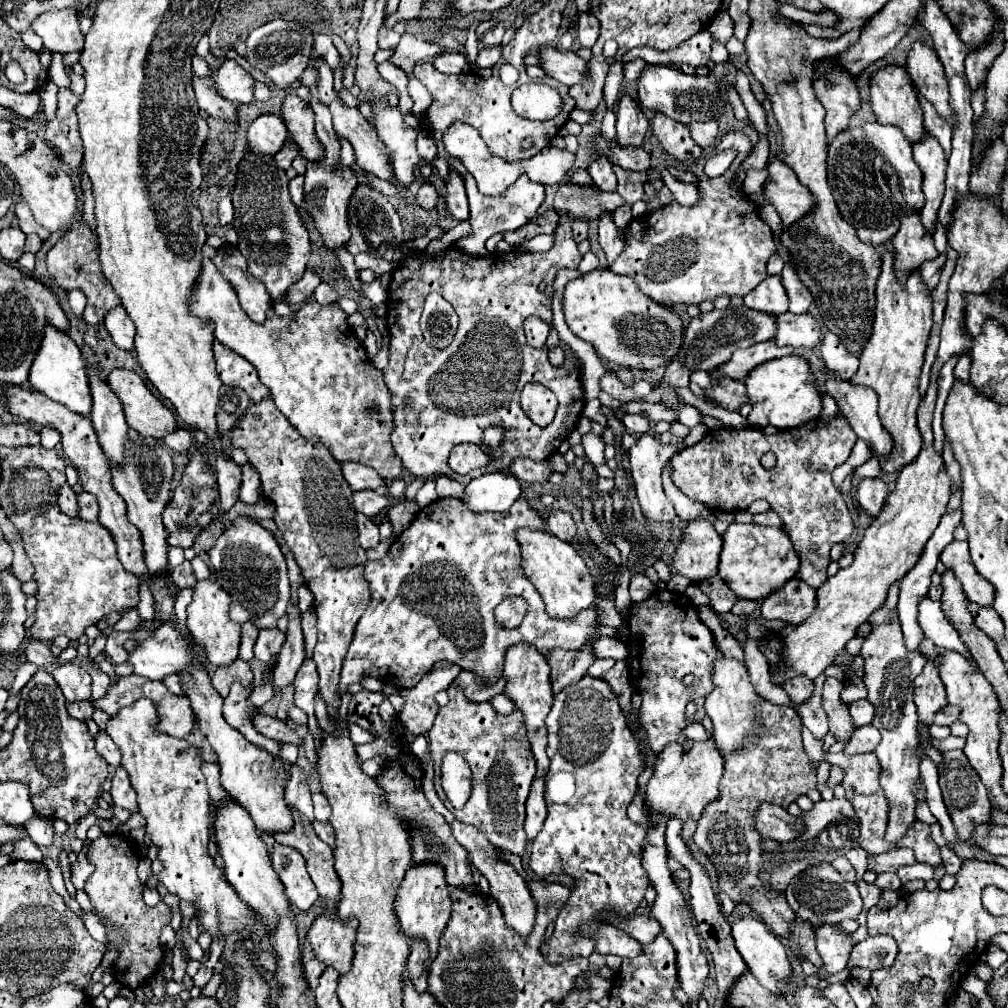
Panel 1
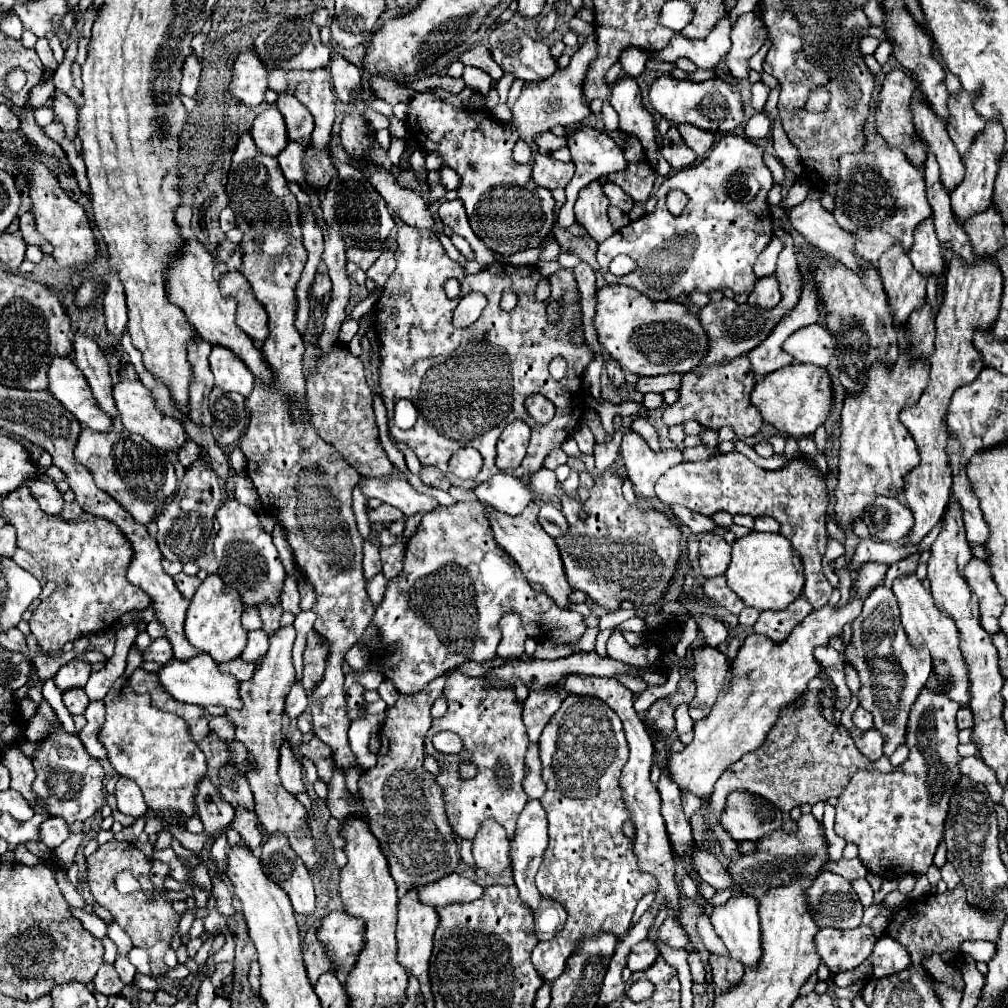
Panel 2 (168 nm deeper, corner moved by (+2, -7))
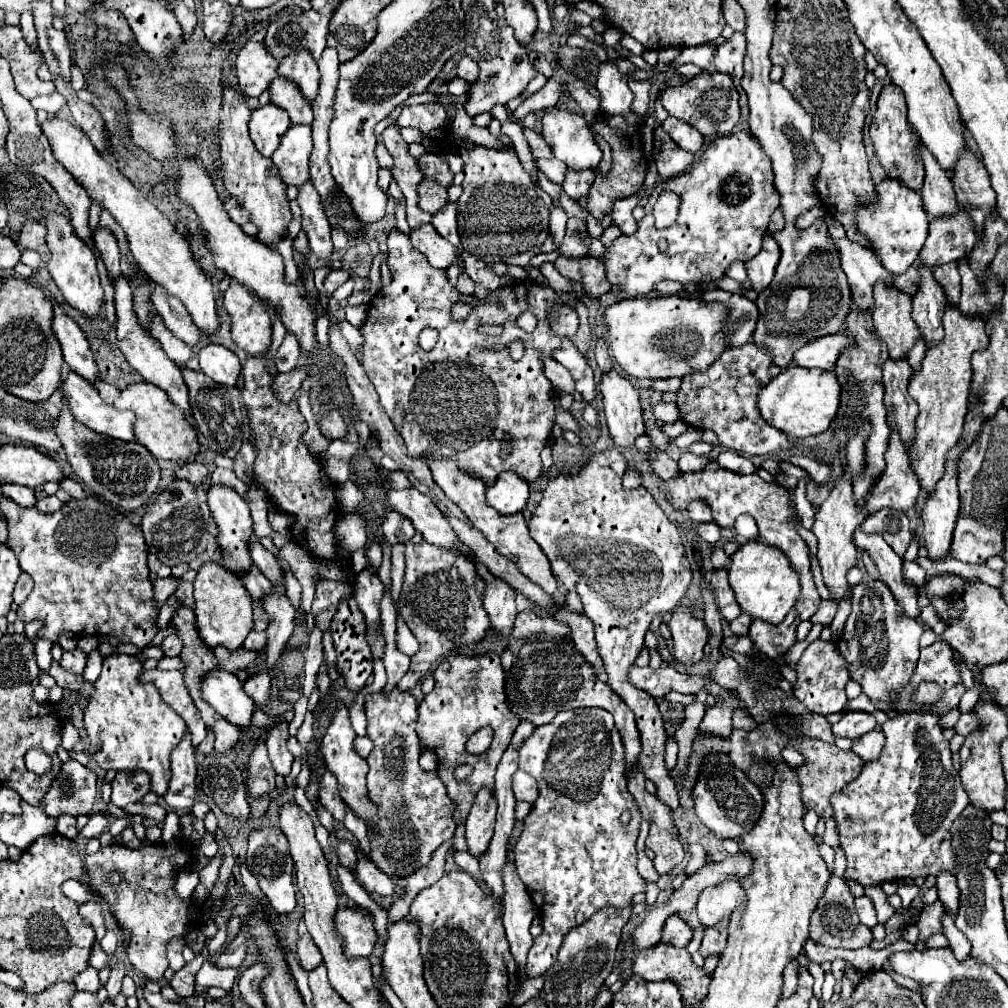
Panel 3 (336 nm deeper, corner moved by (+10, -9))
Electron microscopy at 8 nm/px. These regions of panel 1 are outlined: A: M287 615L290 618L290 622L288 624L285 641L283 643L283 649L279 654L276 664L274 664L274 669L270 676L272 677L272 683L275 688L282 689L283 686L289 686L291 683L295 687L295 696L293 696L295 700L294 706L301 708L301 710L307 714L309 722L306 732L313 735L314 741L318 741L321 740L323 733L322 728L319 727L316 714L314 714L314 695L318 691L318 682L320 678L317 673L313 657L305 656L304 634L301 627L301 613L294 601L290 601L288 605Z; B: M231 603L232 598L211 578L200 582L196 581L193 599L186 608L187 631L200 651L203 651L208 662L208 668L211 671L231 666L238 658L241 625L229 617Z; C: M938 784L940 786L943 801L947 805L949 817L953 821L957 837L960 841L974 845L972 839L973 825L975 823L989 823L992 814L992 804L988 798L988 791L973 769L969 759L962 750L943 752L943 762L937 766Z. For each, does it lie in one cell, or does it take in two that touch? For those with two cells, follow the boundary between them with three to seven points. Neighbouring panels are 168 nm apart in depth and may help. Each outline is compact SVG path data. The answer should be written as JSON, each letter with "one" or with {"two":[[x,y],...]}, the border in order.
{"A":{"two":[[306,657],[296,671],[292,682]]},"B":"one","C":"one"}

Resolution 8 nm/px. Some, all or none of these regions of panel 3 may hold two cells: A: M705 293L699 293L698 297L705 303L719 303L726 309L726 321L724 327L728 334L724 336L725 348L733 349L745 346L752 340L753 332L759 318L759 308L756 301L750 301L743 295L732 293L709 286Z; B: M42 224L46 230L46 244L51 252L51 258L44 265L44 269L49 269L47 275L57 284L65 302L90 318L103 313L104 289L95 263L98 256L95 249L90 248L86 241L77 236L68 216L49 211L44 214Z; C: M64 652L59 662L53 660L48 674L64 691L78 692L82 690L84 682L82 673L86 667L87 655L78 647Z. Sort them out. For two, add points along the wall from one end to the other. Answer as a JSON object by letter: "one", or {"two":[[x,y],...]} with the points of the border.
{"A":"one","B":"one","C":{"two":[[58,662],[65,669],[81,675]]}}

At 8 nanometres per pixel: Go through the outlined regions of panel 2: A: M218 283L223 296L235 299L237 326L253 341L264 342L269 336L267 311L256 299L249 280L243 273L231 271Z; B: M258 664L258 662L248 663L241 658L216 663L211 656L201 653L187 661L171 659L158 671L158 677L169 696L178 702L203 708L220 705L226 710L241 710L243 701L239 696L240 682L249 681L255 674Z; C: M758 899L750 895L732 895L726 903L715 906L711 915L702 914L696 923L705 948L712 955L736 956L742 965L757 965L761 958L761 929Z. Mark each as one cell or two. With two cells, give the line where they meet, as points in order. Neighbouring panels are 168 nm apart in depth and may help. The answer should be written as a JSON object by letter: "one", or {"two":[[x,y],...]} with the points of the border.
{"A":"one","B":{"two":[[218,663],[217,666],[223,672],[232,674],[239,682]]},"C":{"two":[[708,915],[714,932],[729,953]]}}

